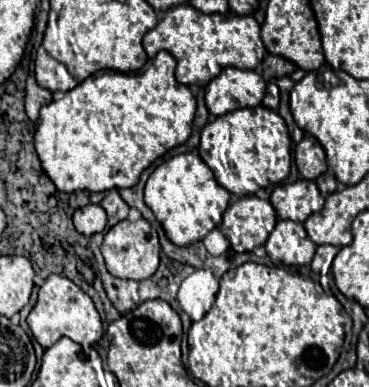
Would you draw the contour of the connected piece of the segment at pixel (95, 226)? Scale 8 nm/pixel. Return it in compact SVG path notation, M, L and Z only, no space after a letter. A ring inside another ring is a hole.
M86 205L82 209L76 209L74 227L78 233L92 237L94 233L106 229L106 211L100 205Z

